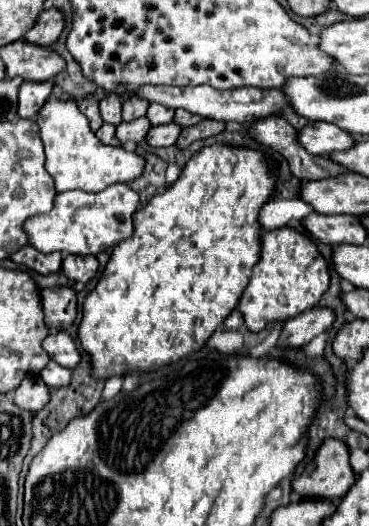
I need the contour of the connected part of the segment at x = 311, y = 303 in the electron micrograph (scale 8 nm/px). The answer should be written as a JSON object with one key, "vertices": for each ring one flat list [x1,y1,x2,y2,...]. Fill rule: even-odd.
{"vertices":[[280,227,262,233,260,243,260,259,254,265,250,283,238,303,238,311,244,317,244,325,252,333,262,331,266,327,264,323,284,323,300,315,302,311,316,307,330,281,328,263,318,253,316,245,310,241,308,235,298,233,290,227]]}

